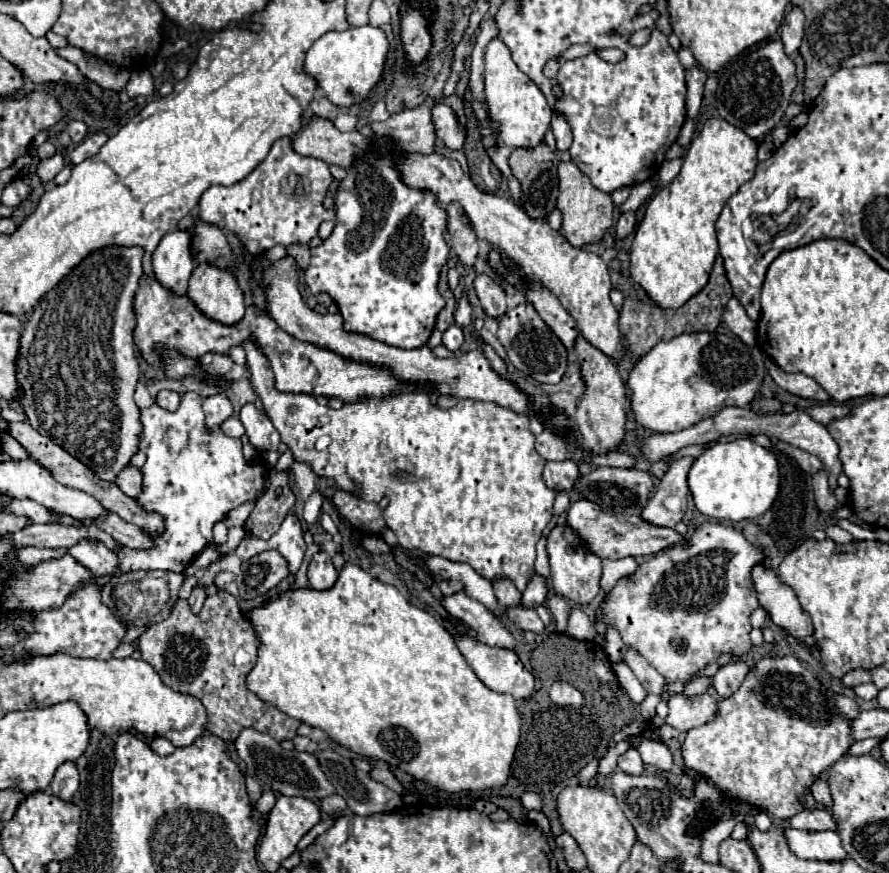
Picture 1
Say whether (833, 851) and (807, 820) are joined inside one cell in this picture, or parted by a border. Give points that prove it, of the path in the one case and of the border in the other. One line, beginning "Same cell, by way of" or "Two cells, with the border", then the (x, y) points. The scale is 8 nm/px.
Two cells, with the border (785, 825), (802, 831), (816, 832), (825, 830), (835, 830)

